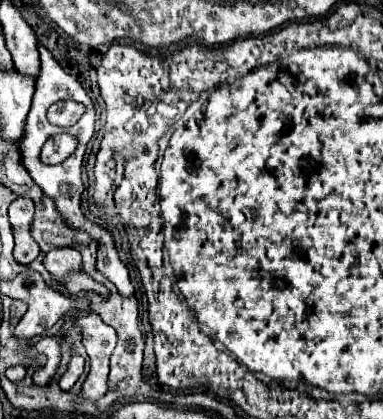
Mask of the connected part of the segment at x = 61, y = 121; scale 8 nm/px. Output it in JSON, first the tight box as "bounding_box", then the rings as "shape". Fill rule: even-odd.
{"bounding_box":[48,102,84,126],"shape":[[[56,102],[48,108],[48,114],[52,124],[68,126],[78,122],[78,118],[84,114],[84,106],[80,106],[78,102]]]}

